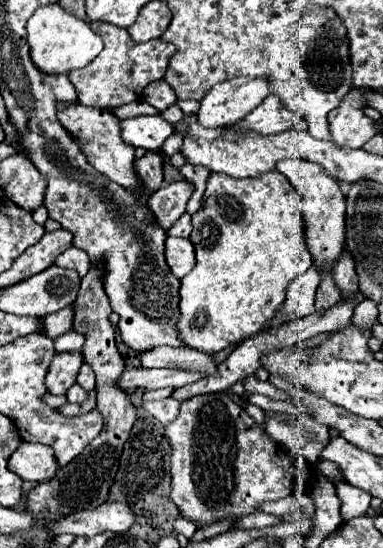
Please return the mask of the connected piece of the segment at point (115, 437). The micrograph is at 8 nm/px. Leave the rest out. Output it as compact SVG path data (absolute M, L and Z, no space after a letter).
M91 267L89 273L81 281L81 289L77 295L77 301L73 303L73 329L81 335L85 335L85 345L83 345L83 361L95 371L97 375L97 409L103 415L103 429L99 437L93 439L93 443L79 455L75 457L69 465L61 467L55 477L47 483L37 485L29 495L27 495L27 509L35 515L41 515L43 519L53 519L53 517L63 517L67 513L75 513L81 509L95 509L99 507L109 493L109 487L113 483L115 471L119 467L119 457L123 451L123 443L129 437L129 431L135 421L135 407L129 399L129 395L117 385L119 377L125 371L125 359L117 351L115 345L115 327L109 321L111 315L111 305L107 299L107 293L103 291L101 283L101 271L97 267Z

